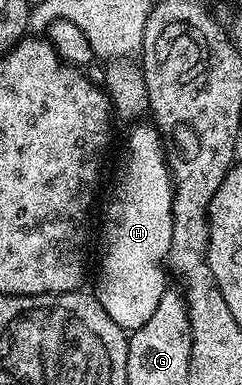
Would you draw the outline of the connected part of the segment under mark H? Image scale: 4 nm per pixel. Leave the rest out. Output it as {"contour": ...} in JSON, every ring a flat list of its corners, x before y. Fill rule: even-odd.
{"contour":[[136,124,129,129,133,130,128,134,128,155,124,158,124,171,121,172,120,179,117,180,116,187,112,190,112,199,109,200,108,207,104,210,104,251,100,254,100,271,96,274,96,287,94,287,96,299,100,301,102,308,106,308,106,316,110,316,110,320,114,320,114,324,118,324,126,332,142,328,142,324,146,324,146,320,150,320,154,308,158,308,158,300,162,300,166,289,164,274,166,278,166,263,170,252,170,236,172,235,174,190,172,188,172,172,168,169,168,155,164,152,164,139,160,137,160,132,155,125,140,125,144,124]]}

